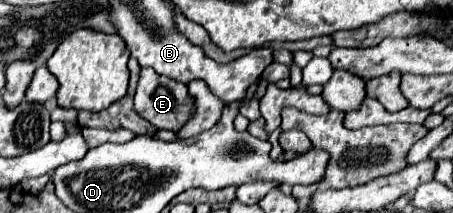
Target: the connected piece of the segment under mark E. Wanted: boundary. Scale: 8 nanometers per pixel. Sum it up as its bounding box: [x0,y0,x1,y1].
[134,68,194,132]

